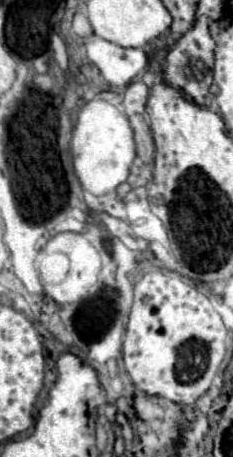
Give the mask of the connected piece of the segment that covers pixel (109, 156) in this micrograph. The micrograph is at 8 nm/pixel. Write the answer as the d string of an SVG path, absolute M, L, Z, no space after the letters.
M100 98L90 100L80 108L78 120L72 132L70 150L72 150L74 170L82 188L94 196L114 192L122 182L126 182L132 160L136 156L134 134L128 118L116 106L106 104L106 100L100 100Z

